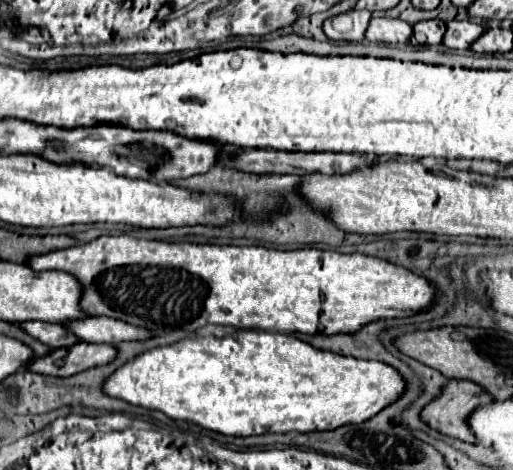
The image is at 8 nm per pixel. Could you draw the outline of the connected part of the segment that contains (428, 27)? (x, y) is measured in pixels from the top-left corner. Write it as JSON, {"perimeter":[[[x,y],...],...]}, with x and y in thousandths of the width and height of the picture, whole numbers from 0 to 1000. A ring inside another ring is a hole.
{"perimeter":[[[850,40],[850,45],[819,45],[807,53],[807,70],[799,79],[803,96],[854,96],[862,91],[869,66],[869,49]]]}

